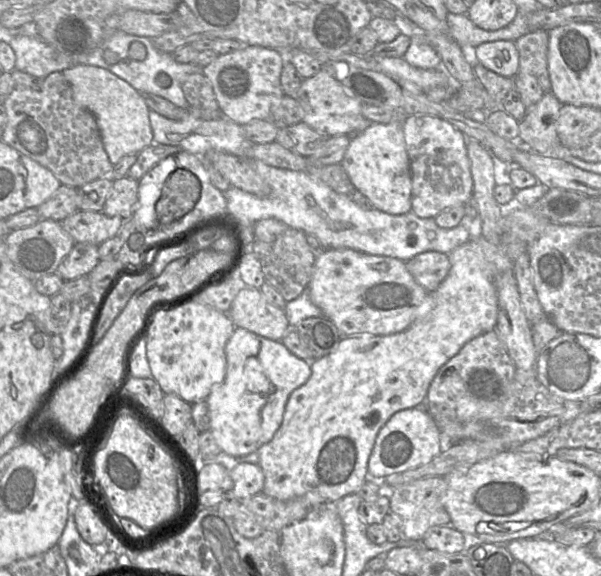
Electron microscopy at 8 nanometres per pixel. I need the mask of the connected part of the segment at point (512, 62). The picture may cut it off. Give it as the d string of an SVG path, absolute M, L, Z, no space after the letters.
M514 41L485 42L475 47L476 56L486 69L503 77L519 73L519 53Z

